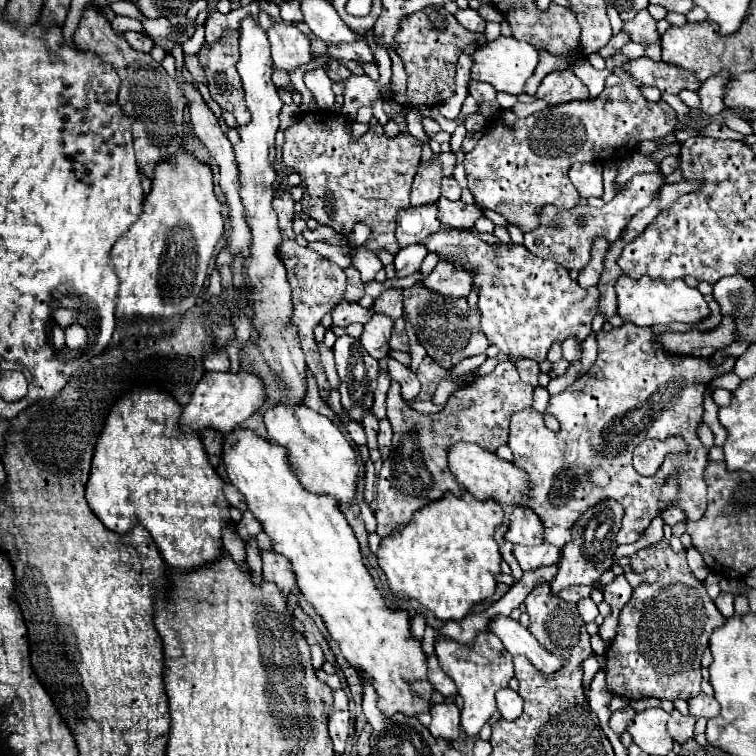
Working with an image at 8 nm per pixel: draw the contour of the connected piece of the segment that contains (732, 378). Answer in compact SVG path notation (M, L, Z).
M729 372L729 374L723 374L723 376L719 376L719 378L715 378L713 380L713 388L727 388L727 390L735 390L737 386L741 384L741 378L735 374L735 372Z

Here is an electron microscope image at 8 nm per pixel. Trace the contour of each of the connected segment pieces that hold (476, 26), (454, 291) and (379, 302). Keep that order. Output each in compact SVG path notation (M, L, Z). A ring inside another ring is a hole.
M467 8L467 10L457 10L455 18L457 18L457 22L459 22L461 26L465 26L465 28L471 30L471 32L483 32L483 30L485 30L485 18L483 18L477 10L471 10L471 8Z
M441 260L435 266L435 270L421 282L421 286L429 288L431 292L443 294L449 300L461 300L461 298L469 296L471 282L473 282L471 272L453 268L449 262Z
M391 288L383 292L375 302L373 302L373 312L375 314L385 314L391 320L403 318L403 292L397 288Z

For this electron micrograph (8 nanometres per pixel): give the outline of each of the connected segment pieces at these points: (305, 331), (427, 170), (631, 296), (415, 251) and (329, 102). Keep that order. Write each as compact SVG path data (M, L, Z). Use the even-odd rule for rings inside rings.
M281 188L279 196L273 200L273 208L279 216L279 230L281 230L281 244L279 244L279 256L287 268L287 280L291 284L291 290L293 290L293 316L291 316L291 324L297 328L297 334L299 334L299 340L301 340L301 350L305 352L305 362L307 362L307 368L315 374L317 378L317 384L319 384L319 394L323 400L329 398L329 392L331 392L331 386L327 382L327 376L325 376L325 370L323 370L323 364L321 364L321 356L319 356L319 348L317 348L317 342L313 338L313 330L315 326L321 322L321 318L331 312L341 300L343 300L343 294L345 294L345 288L347 288L347 276L343 272L343 268L339 268L337 264L333 264L331 260L323 258L319 252L311 250L311 248L305 248L301 244L297 244L297 236L293 232L293 212L295 212L295 202L293 198L287 194L287 188Z
M437 162L421 164L411 188L411 206L435 204L441 196L441 178L443 174Z
M621 276L615 284L619 310L617 314L625 322L633 322L637 326L653 326L653 324L669 324L669 322L699 322L709 314L709 306L703 298L703 294L697 288L689 288L683 280L653 280L649 276L641 276L639 280L633 280L629 276Z
M413 244L413 246L401 248L397 252L397 256L395 256L397 278L405 278L405 276L411 276L411 274L419 272L419 266L421 266L425 256L427 256L427 250L421 244Z
M315 68L315 70L307 72L305 74L305 84L313 92L315 102L321 110L331 110L333 108L333 104L335 104L335 96L333 96L333 90L331 90L333 82L323 68Z

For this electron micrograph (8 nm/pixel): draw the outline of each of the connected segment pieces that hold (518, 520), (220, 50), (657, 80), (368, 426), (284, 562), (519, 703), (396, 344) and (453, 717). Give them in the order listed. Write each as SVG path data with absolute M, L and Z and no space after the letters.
M515 508L509 516L509 530L505 540L513 544L541 544L543 524L539 516L527 508Z
M225 32L221 40L217 40L213 46L203 46L203 50L197 54L203 70L207 74L207 84L211 90L211 98L227 112L231 112L237 120L237 126L245 126L251 120L251 114L247 112L241 80L237 74L237 62L239 62L239 32Z
M647 56L635 58L635 60L627 60L623 64L623 70L641 86L655 86L661 92L669 92L669 94L679 94L679 90L687 88L687 90L699 90L701 84L697 82L693 72L683 72L677 66L669 66L665 62L655 62Z
M369 410L365 416L363 416L363 428L365 428L365 434L367 434L367 448L369 448L369 454L371 454L371 460L377 462L379 460L379 450L377 442L377 430L379 430L379 420L375 418L373 410Z
M261 550L261 560L263 560L263 578L267 582L275 582L281 594L287 598L295 588L295 576L291 572L289 560L273 550Z
M509 688L499 690L497 692L497 710L499 710L501 718L515 720L523 712L523 698L517 692L509 690Z
M399 320L395 326L393 326L393 332L391 332L391 340L389 340L389 346L393 350L401 350L401 352L409 352L409 338L405 334L405 322Z
M451 702L443 704L433 704L431 706L431 724L429 732L433 738L443 738L443 740L455 740L459 736L459 708Z

